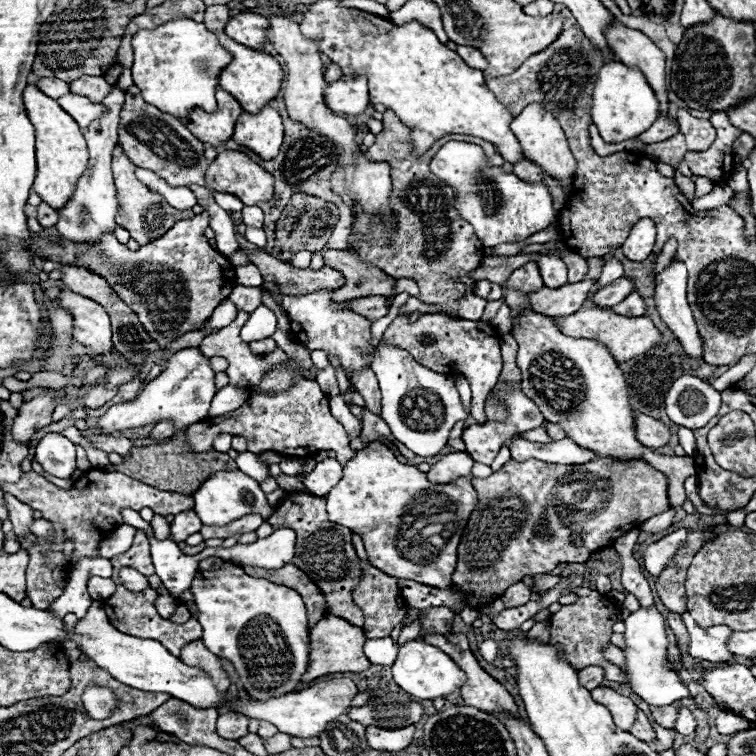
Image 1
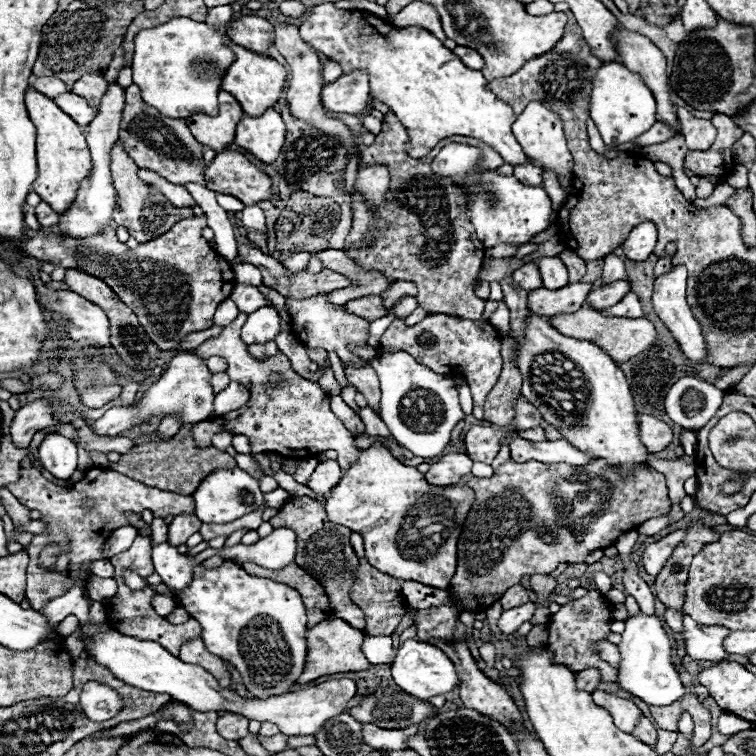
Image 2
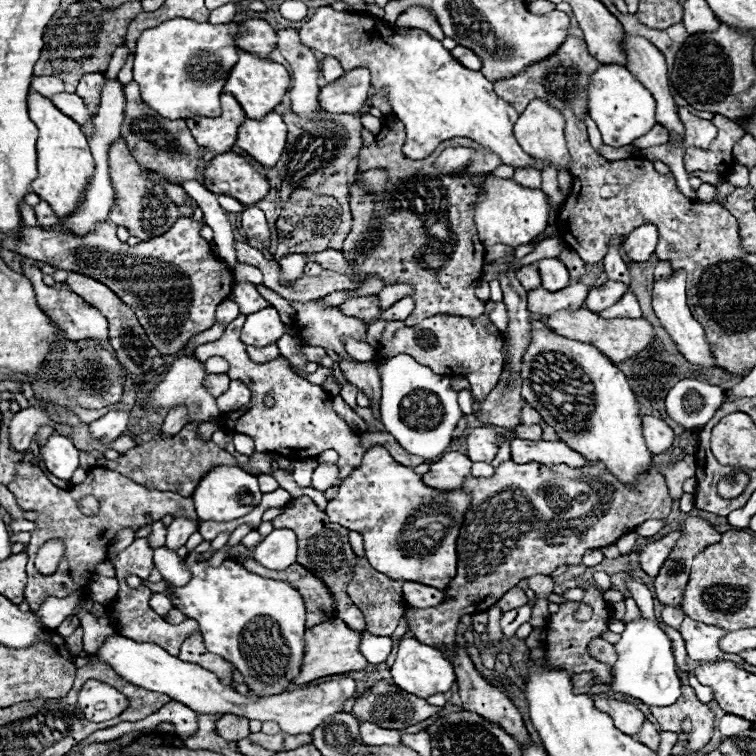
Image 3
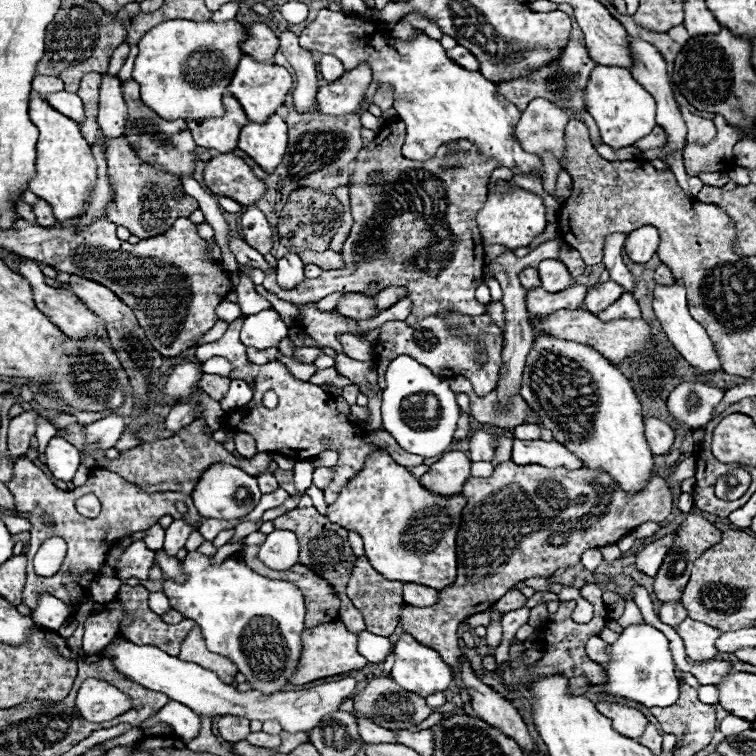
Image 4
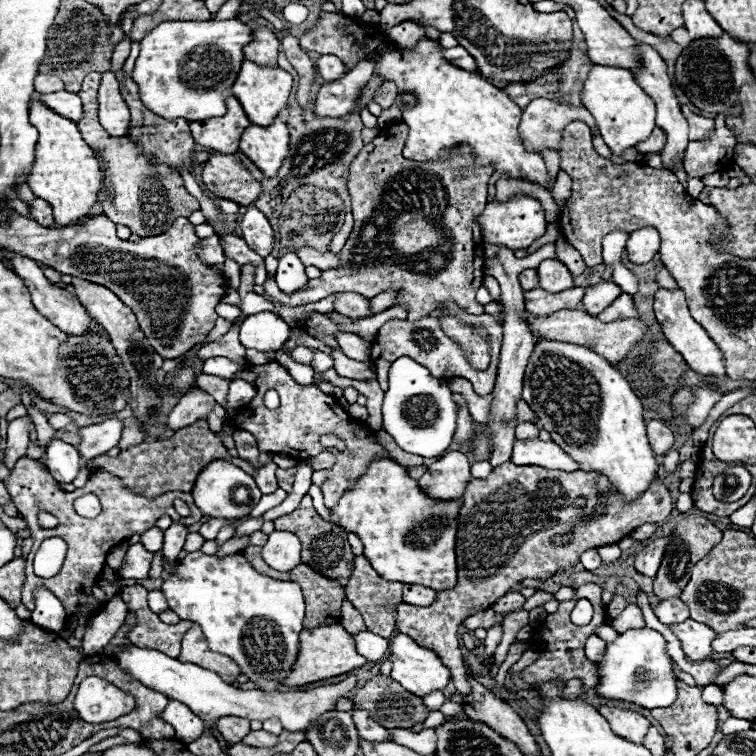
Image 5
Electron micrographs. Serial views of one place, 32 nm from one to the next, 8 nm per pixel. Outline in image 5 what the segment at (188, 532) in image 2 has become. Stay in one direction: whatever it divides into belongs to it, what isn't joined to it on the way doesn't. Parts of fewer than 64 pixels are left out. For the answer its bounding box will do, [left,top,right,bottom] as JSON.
[162,522,188,560]

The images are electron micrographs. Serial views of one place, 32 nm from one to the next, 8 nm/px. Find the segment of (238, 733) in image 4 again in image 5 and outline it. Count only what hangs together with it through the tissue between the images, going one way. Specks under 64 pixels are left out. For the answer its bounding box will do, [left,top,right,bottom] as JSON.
[216,716,250,744]

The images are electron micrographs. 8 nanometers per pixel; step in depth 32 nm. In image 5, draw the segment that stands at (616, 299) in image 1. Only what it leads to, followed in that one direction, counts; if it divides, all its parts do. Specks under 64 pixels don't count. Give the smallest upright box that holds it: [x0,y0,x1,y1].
[582,282,622,314]

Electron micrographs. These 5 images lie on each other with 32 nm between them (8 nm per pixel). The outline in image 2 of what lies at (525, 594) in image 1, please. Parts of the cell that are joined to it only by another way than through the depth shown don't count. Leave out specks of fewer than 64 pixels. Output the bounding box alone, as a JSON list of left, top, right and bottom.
[500,584,530,610]

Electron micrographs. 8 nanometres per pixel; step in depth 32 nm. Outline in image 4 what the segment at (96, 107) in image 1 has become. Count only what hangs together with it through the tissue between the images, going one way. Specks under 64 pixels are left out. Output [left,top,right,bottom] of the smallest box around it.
[44,92,86,122]

